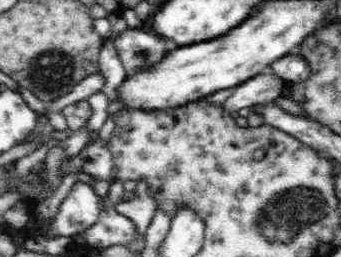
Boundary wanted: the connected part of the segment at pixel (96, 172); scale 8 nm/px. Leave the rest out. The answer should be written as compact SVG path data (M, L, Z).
M97 141L91 147L85 147L77 159L73 159L71 163L65 161L61 167L65 173L83 171L83 173L89 173L91 176L101 177L110 182L111 179L117 178L114 156L111 155L110 148L103 145L103 141Z

